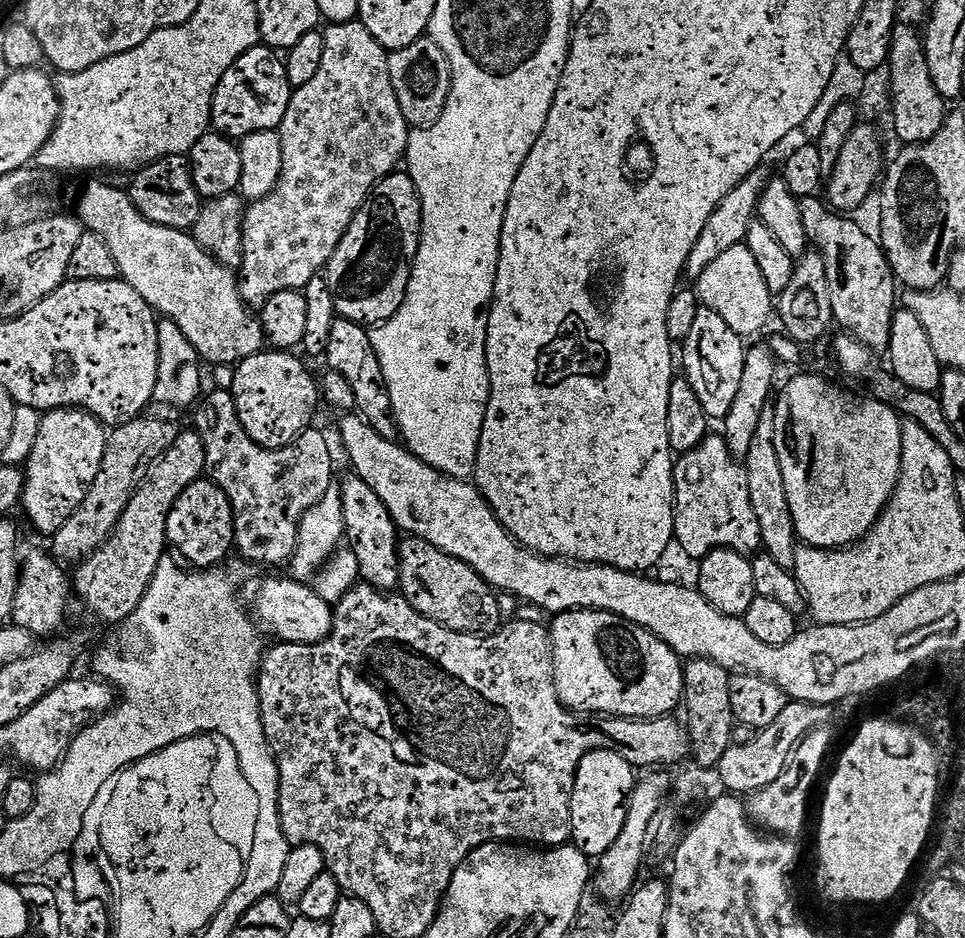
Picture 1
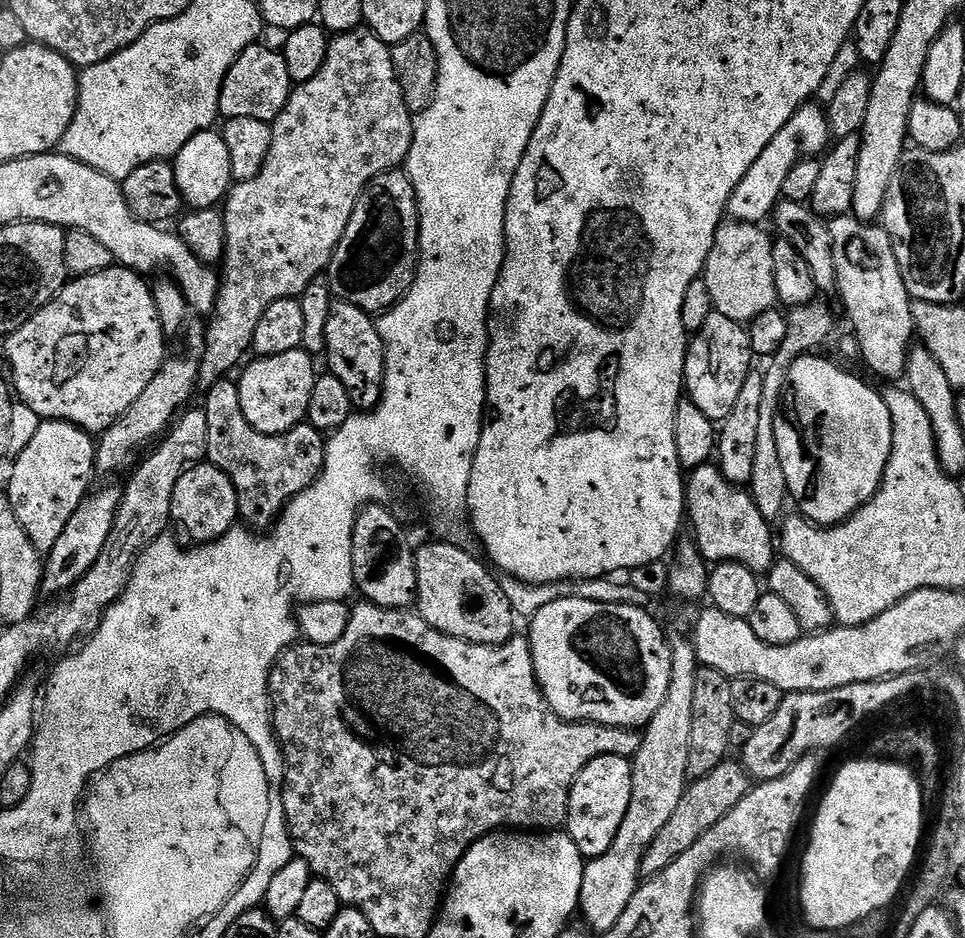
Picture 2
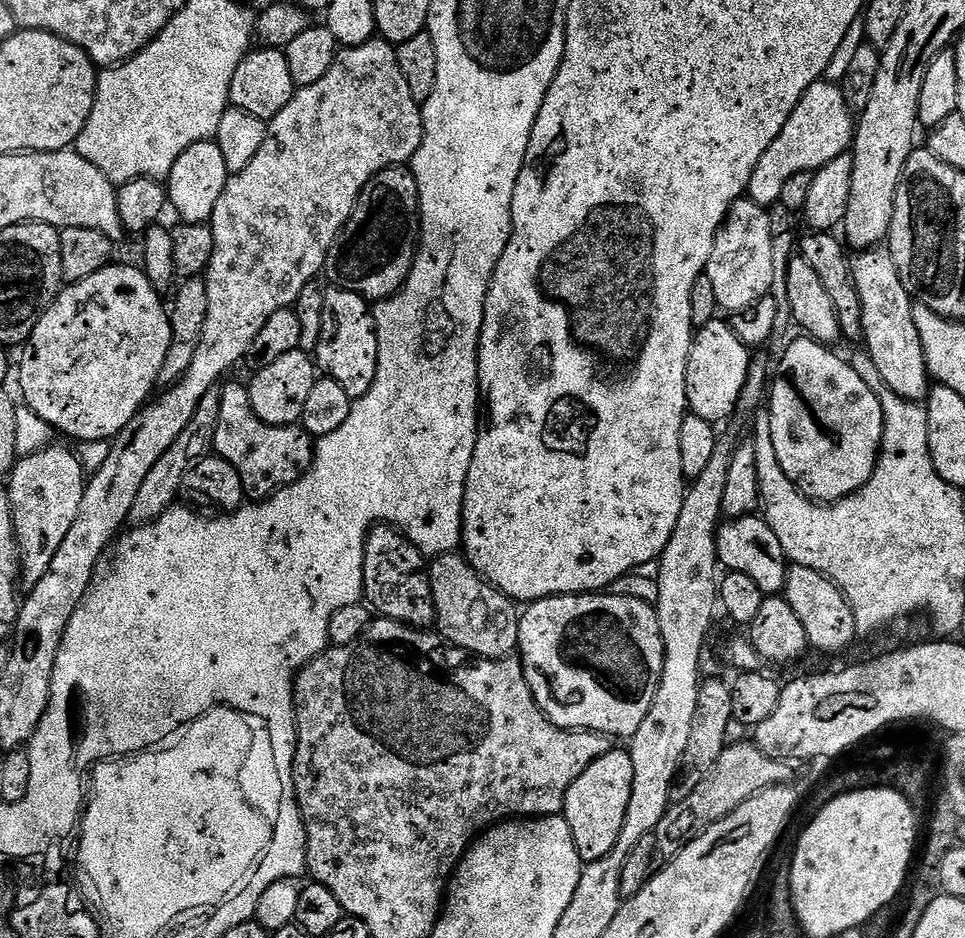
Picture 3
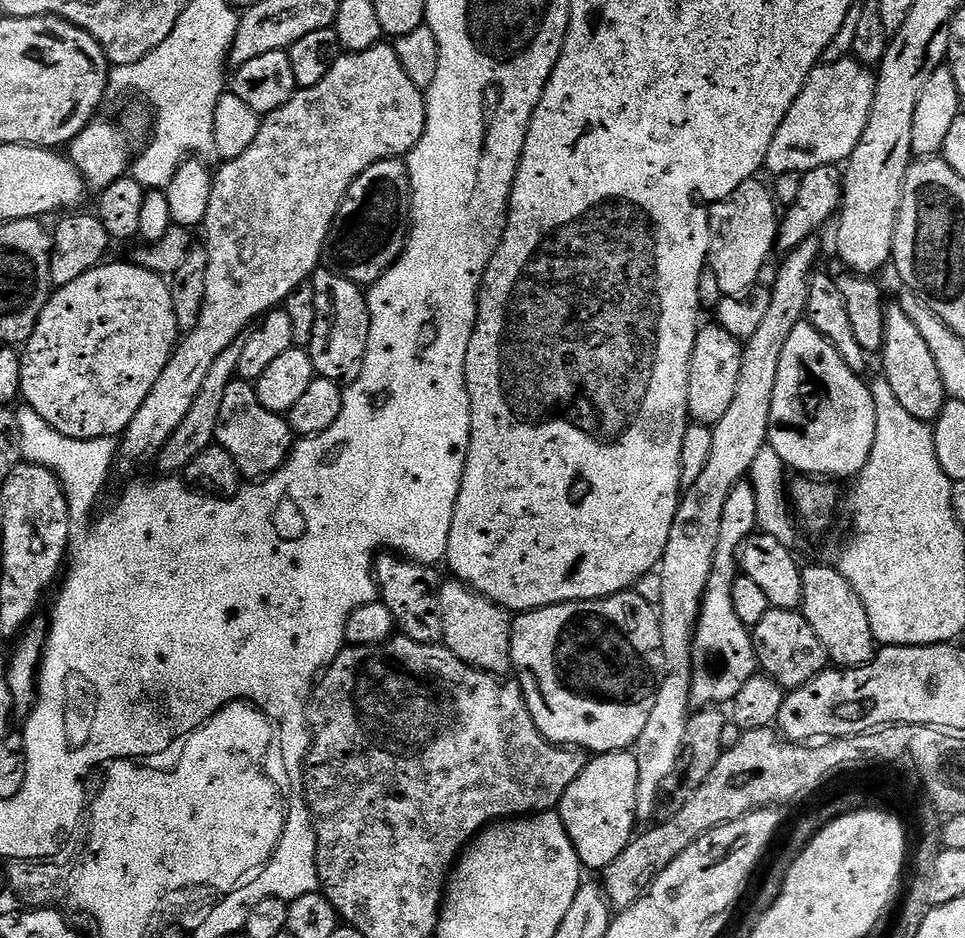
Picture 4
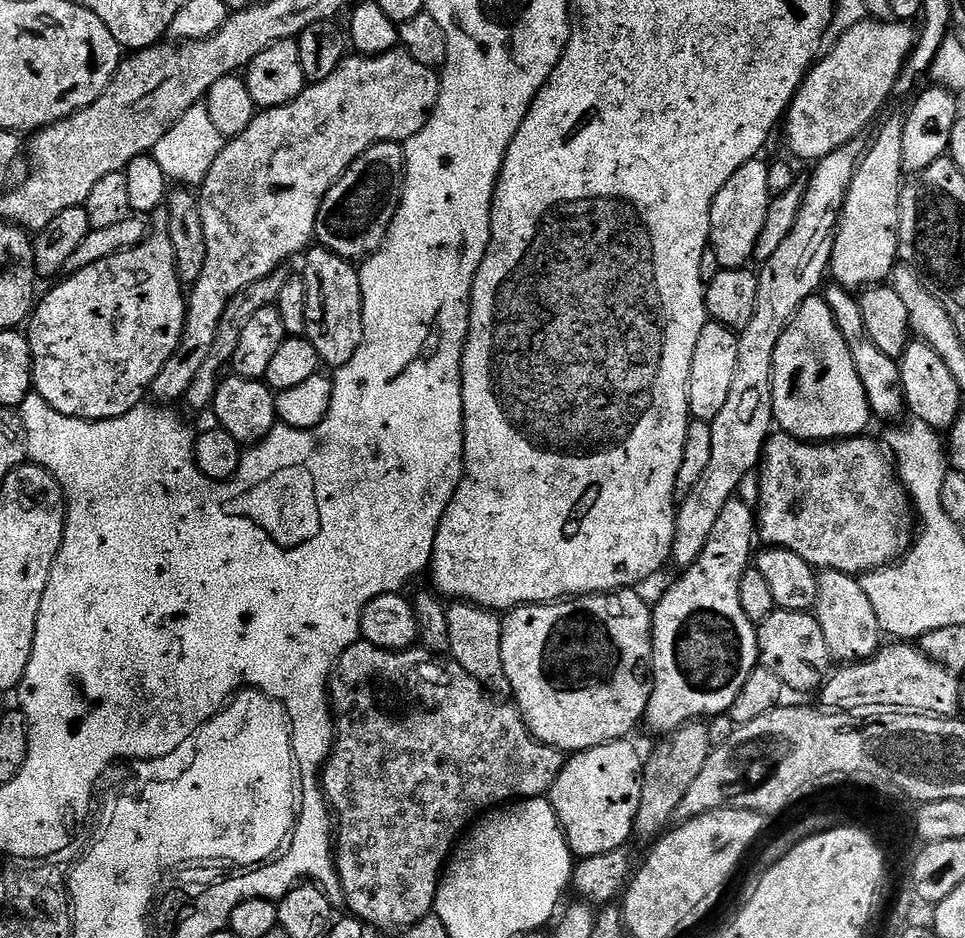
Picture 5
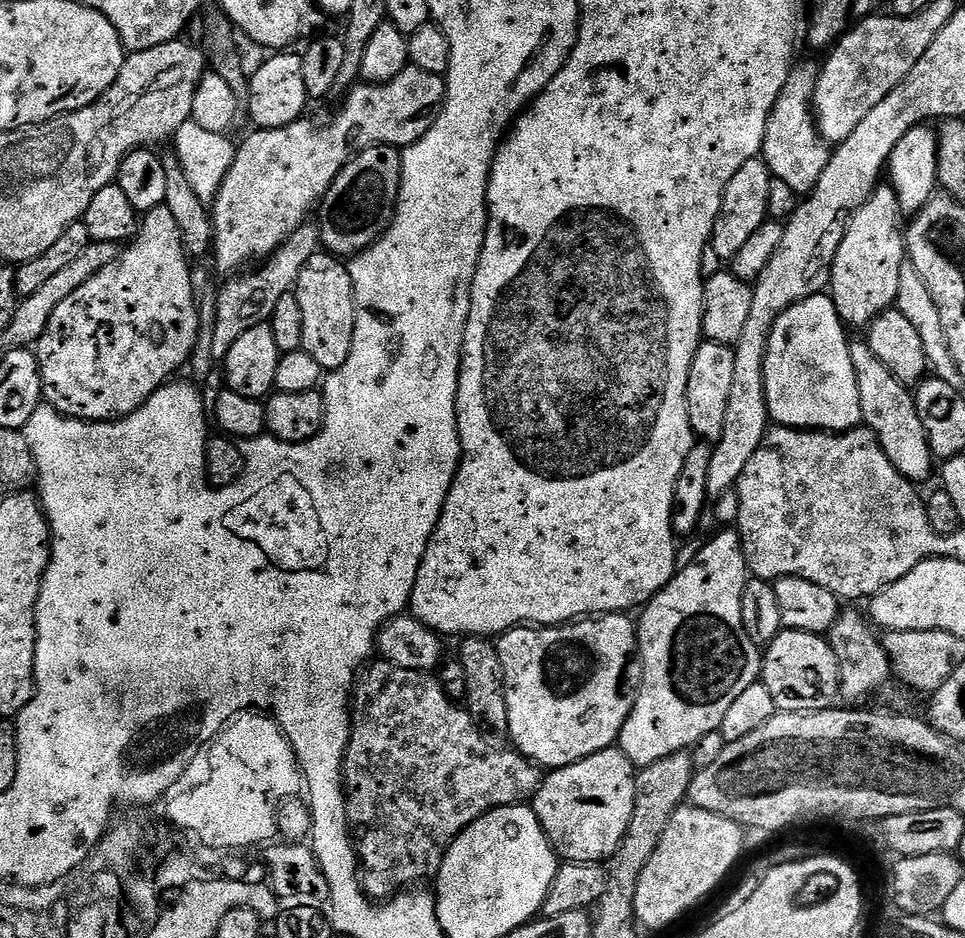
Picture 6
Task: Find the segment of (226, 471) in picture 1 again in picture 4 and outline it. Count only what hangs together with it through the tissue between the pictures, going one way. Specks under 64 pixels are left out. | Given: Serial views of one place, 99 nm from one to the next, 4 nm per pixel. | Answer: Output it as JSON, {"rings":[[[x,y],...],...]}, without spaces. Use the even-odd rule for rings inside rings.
{"rings":[[[237,378],[226,386],[226,394],[222,397],[215,443],[234,458],[241,477],[263,478],[284,465],[294,447],[294,433],[281,413],[266,410],[266,406],[258,402],[255,387],[249,381]]]}

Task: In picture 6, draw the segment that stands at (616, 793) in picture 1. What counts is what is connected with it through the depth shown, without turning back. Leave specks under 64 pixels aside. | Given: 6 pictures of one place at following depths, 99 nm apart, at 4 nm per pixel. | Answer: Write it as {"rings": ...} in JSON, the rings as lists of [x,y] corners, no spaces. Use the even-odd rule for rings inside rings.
{"rings":[[[613,746],[564,768],[549,771],[543,777],[539,790],[530,801],[530,807],[536,811],[538,822],[561,861],[598,864],[612,859],[630,826],[630,814],[634,814],[636,773],[637,769],[630,762],[630,758],[626,758],[626,754],[619,747]]]}

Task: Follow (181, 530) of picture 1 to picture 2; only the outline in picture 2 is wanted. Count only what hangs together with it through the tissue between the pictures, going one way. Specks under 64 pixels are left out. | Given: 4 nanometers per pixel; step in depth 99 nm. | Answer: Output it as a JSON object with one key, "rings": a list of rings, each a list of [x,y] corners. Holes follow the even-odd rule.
{"rings":[[[207,462],[193,464],[178,478],[178,486],[174,486],[174,498],[170,498],[170,510],[172,511],[172,524],[180,527],[186,535],[197,545],[203,546],[222,538],[227,532],[237,527],[240,520],[240,511],[238,510],[238,494],[234,490],[234,482],[218,470],[218,466]]]}

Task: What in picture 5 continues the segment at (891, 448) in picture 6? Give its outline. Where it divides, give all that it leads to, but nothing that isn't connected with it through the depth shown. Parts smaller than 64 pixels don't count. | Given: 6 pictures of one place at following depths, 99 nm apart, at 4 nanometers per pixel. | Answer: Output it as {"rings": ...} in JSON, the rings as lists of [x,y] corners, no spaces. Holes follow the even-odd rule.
{"rings":[[[835,282],[829,283],[823,289],[822,298],[827,302],[833,322],[852,355],[852,362],[862,382],[862,390],[866,390],[868,404],[872,407],[873,417],[896,420],[900,415],[905,415],[904,392],[900,388],[900,365],[893,357],[882,354],[882,350],[878,350],[878,346],[870,342],[864,330],[859,299],[849,289]]]}

